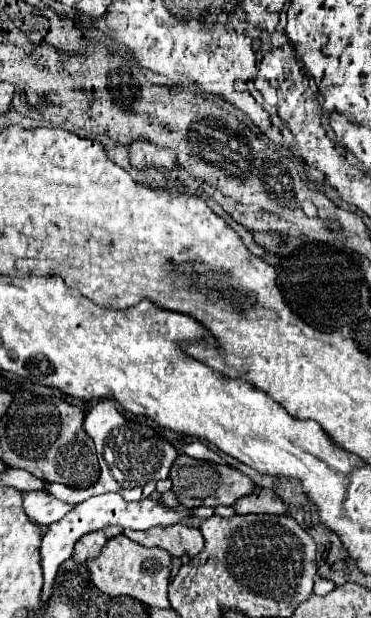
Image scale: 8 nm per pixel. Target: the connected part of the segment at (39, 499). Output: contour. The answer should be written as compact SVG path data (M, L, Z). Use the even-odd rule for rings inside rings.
M24 490L20 494L24 500L24 512L38 526L48 526L50 522L56 522L58 518L62 518L72 508L72 504L56 500L54 496L46 494L44 490L38 490L38 492Z

